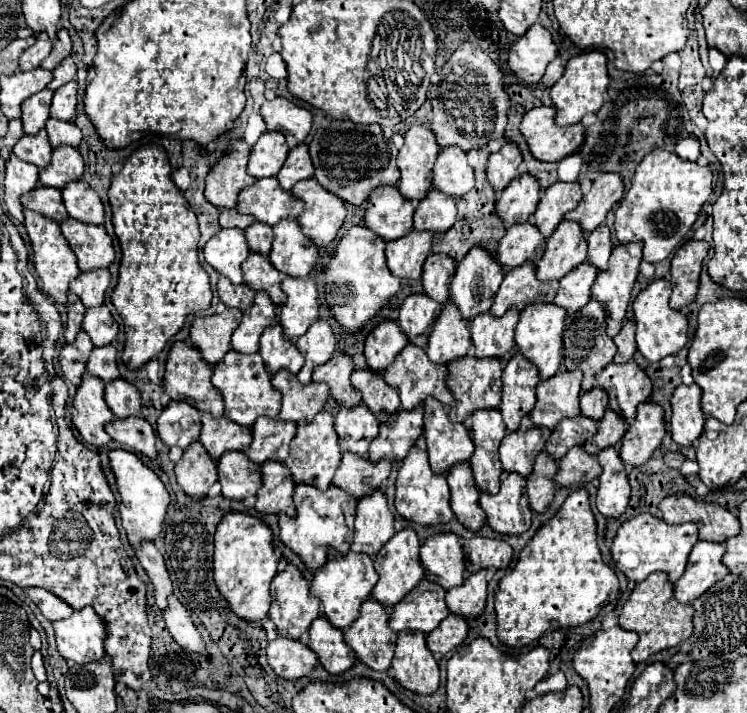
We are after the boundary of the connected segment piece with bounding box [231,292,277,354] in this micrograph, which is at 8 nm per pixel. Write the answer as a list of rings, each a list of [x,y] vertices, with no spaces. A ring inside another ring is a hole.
[[[257,292],[253,306],[243,312],[243,320],[239,328],[233,332],[231,348],[239,354],[253,354],[259,350],[259,338],[265,332],[265,328],[273,326],[277,322],[275,306],[269,302],[271,298],[267,294]]]

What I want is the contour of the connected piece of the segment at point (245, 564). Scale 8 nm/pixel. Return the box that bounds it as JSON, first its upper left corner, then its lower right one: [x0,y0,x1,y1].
[213,512,279,622]

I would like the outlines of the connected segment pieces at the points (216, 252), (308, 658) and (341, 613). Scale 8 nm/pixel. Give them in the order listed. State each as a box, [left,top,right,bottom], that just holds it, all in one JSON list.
[[203,228,249,284],[267,636,317,680],[311,552,377,630]]

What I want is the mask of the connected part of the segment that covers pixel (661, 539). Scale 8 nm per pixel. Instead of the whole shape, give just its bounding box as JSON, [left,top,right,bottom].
[611,514,697,582]

